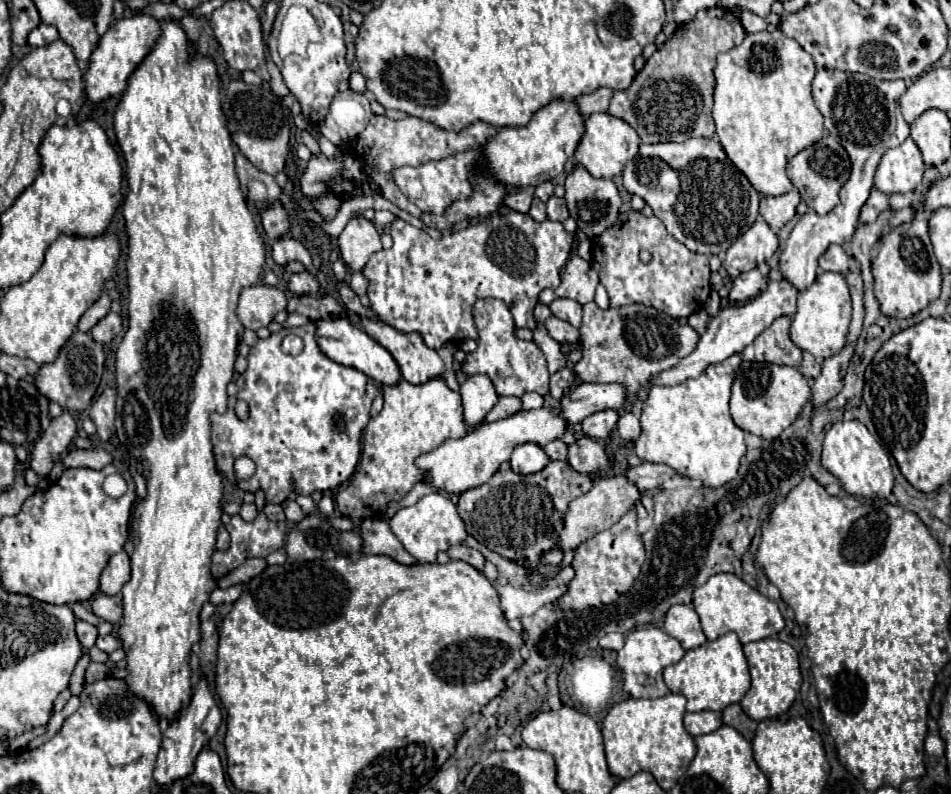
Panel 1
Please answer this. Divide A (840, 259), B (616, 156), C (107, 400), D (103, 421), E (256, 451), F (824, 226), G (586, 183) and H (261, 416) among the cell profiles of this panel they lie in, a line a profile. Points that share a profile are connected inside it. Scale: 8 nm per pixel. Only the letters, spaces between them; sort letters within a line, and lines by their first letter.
A
B
C D
E H
F
G

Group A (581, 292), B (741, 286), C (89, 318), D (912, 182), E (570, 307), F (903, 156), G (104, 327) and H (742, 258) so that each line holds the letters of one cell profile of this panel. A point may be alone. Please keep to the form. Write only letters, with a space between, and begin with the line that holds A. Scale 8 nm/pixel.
A
B
C
D F
E
G
H

